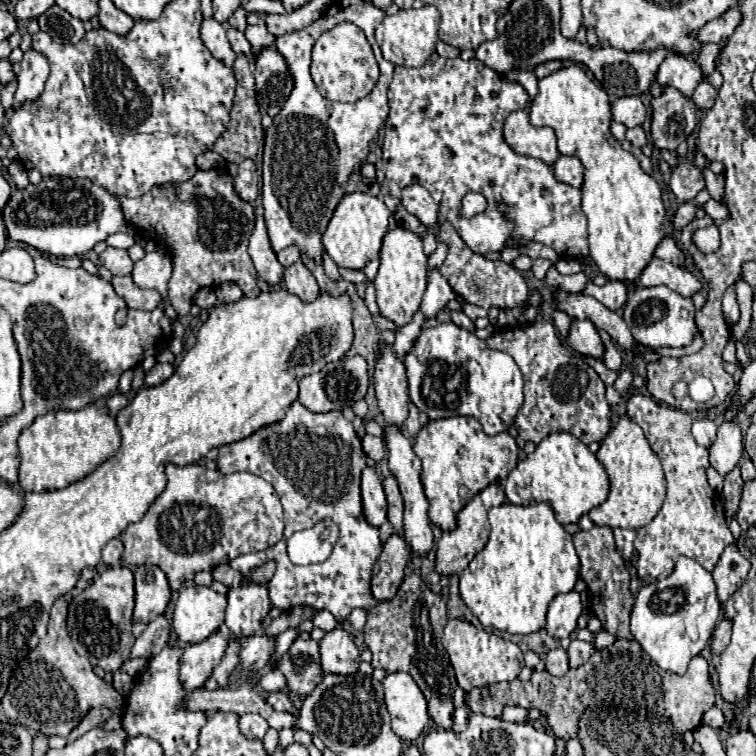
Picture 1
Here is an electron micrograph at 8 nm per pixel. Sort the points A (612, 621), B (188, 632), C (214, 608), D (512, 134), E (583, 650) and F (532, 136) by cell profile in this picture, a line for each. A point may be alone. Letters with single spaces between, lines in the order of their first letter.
A
B C
D F
E

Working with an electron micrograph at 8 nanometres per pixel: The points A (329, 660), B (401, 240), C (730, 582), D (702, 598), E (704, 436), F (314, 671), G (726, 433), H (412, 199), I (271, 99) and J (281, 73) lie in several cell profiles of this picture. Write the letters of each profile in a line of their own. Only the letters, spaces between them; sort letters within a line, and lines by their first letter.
A
B
C
D
E
F
G
H
I J

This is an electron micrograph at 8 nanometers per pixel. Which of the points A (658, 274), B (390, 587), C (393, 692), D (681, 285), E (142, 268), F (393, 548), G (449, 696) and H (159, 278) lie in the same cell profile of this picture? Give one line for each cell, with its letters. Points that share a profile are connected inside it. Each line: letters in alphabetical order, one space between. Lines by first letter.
A D
B F
C
E H
G

